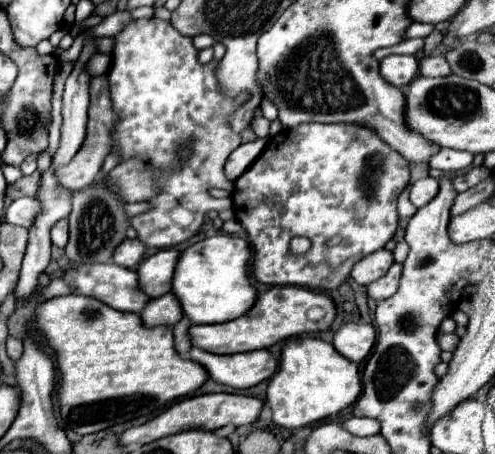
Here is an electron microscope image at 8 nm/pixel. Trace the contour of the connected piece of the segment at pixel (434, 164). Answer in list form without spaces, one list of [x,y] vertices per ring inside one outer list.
[[[441,148],[429,160],[429,166],[431,168],[439,168],[439,170],[447,170],[447,172],[457,172],[457,170],[463,170],[463,168],[471,166],[471,162],[473,162],[473,154],[469,154],[469,152]]]

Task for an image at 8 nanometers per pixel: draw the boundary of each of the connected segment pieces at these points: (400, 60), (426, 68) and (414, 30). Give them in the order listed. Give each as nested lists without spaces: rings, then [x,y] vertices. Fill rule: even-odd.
[[[387,56],[381,60],[381,76],[397,86],[407,86],[417,74],[417,60],[413,56]]]
[[[423,56],[419,60],[419,72],[421,76],[449,76],[451,68],[445,56]]]
[[[413,22],[413,24],[407,28],[405,38],[425,38],[425,36],[429,36],[433,30],[435,30],[435,26],[433,26],[433,24],[425,24],[425,22]]]

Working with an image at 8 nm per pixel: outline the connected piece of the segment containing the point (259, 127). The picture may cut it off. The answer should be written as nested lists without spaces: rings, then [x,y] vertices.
[[[261,114],[251,120],[251,128],[253,128],[257,138],[267,138],[269,136],[270,125],[271,122],[267,118],[263,118]]]

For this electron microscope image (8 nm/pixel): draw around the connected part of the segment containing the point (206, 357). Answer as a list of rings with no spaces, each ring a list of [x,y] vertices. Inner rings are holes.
[[[193,346],[189,356],[191,360],[203,364],[215,382],[231,388],[257,386],[259,382],[269,380],[277,370],[277,358],[269,350],[219,356]]]

